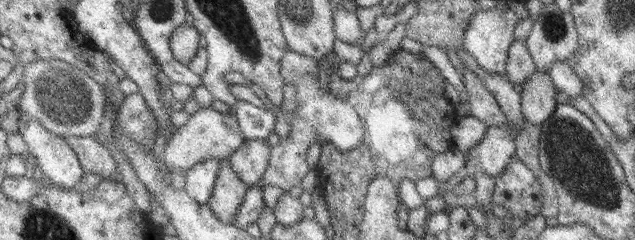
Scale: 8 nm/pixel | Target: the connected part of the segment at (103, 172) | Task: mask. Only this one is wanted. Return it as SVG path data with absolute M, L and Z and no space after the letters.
M93 136L69 137L67 143L74 148L83 164L83 169L90 174L99 174L104 179L111 181L118 176L118 165L106 148L105 144L99 142Z

